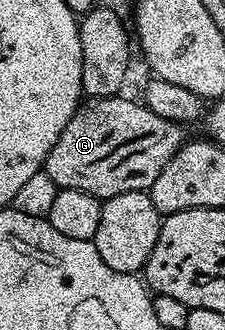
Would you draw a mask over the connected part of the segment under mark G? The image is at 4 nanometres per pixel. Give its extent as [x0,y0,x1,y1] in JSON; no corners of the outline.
[45,95,185,199]

